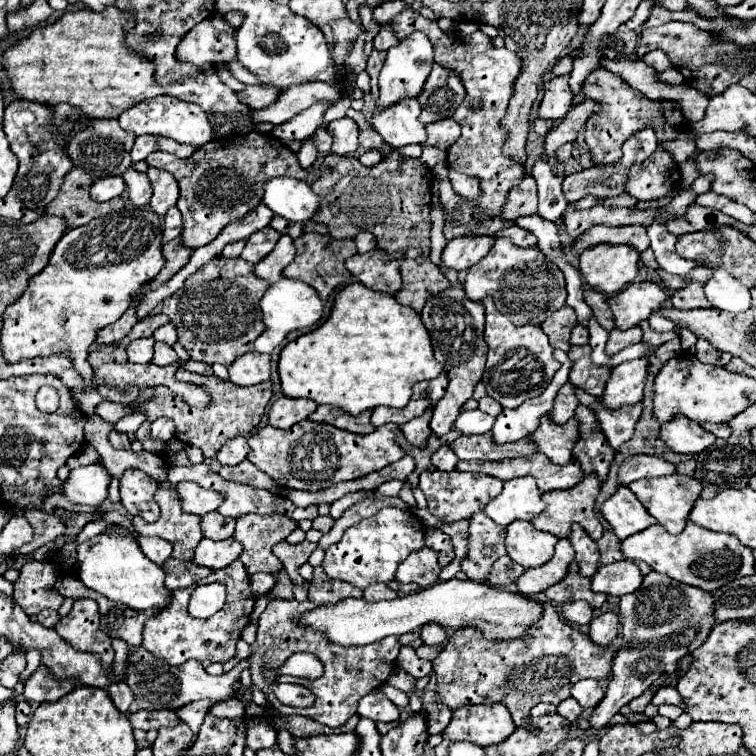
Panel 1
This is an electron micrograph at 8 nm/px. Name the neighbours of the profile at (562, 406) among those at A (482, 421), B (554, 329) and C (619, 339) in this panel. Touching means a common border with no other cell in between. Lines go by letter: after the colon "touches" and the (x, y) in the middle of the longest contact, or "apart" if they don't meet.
A: apart
B: apart
C: apart

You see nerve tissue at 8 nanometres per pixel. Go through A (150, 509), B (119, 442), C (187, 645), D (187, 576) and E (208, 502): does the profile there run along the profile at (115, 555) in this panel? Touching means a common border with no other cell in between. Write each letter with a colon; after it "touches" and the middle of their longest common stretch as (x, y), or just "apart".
A: apart
B: apart
C: touches (169, 602)
D: touches (164, 580)
E: apart

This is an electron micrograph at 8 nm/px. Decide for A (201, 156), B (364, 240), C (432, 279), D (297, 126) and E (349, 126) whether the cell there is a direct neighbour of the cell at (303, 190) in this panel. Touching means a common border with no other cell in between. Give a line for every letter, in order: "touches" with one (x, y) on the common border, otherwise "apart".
A: touches (278, 176)
B: apart
C: touches (318, 201)
D: apart
E: apart

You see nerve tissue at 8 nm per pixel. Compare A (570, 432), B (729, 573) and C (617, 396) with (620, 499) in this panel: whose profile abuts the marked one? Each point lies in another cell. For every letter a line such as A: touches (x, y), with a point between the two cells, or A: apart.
A: apart
B: touches (638, 531)
C: apart

